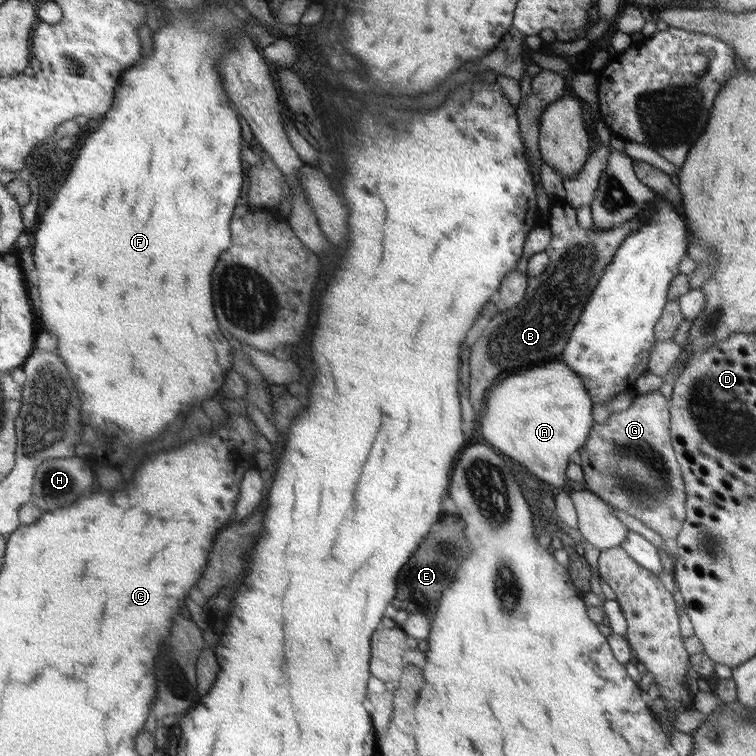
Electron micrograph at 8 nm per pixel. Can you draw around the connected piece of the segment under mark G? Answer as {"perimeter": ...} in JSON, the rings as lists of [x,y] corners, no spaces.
{"perimeter":[[[657,389],[646,394],[636,394],[628,409],[612,413],[603,424],[594,424],[590,430],[589,441],[586,441],[579,451],[586,488],[614,508],[638,518],[642,524],[660,534],[663,540],[667,538],[676,540],[678,537],[682,525],[685,524],[688,500],[685,479],[675,457],[671,438],[669,402]]]}

